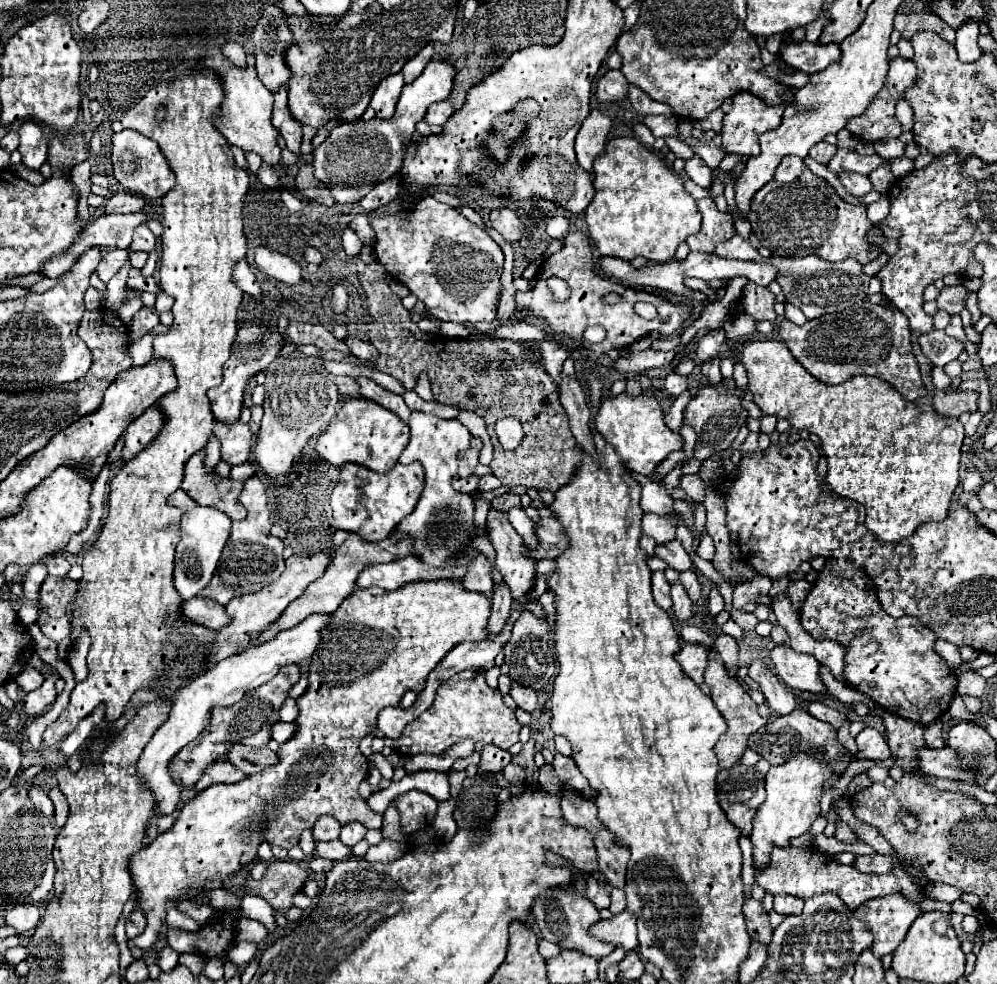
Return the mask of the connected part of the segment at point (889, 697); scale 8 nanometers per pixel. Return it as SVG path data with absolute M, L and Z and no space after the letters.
M863 568L843 570L841 576L827 576L823 580L817 580L799 610L799 622L805 628L805 632L809 632L815 640L835 640L841 646L847 646L845 684L869 696L873 702L881 704L883 710L919 722L921 726L929 726L949 710L949 704L957 688L957 676L947 666L947 662L935 652L937 634L925 628L925 624L919 618L913 616L891 618L881 608L875 584L871 582Z

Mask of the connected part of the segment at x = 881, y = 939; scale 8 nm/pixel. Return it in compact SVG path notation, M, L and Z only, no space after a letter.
M901 892L873 898L855 910L855 916L867 922L875 936L871 952L877 958L893 954L893 950L901 944L909 926L919 914L923 914L921 906L905 898Z

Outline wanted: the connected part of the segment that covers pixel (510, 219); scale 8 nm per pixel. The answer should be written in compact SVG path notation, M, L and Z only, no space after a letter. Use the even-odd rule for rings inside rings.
M501 208L501 210L493 210L489 214L491 226L509 242L517 242L521 238L521 222L517 218L517 214L513 210Z

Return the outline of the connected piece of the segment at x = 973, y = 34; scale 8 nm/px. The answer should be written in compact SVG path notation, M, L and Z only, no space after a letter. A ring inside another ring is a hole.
M975 20L965 22L965 26L957 28L957 40L955 40L955 48L959 54L961 62L975 62L981 56L981 48L977 44L977 36L979 36L979 24Z

